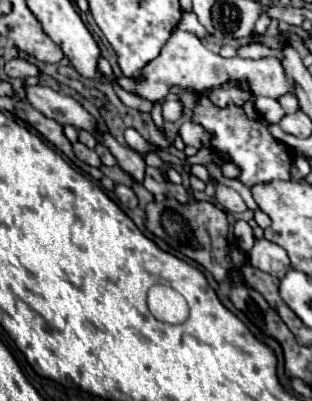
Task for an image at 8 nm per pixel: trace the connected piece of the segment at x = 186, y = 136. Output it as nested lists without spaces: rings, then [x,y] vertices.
[[[184,122],[180,126],[180,138],[184,140],[184,144],[188,146],[196,146],[196,148],[202,148],[202,146],[208,146],[208,140],[206,140],[206,132],[202,132],[202,128],[198,128],[198,124],[190,124],[190,122]]]

